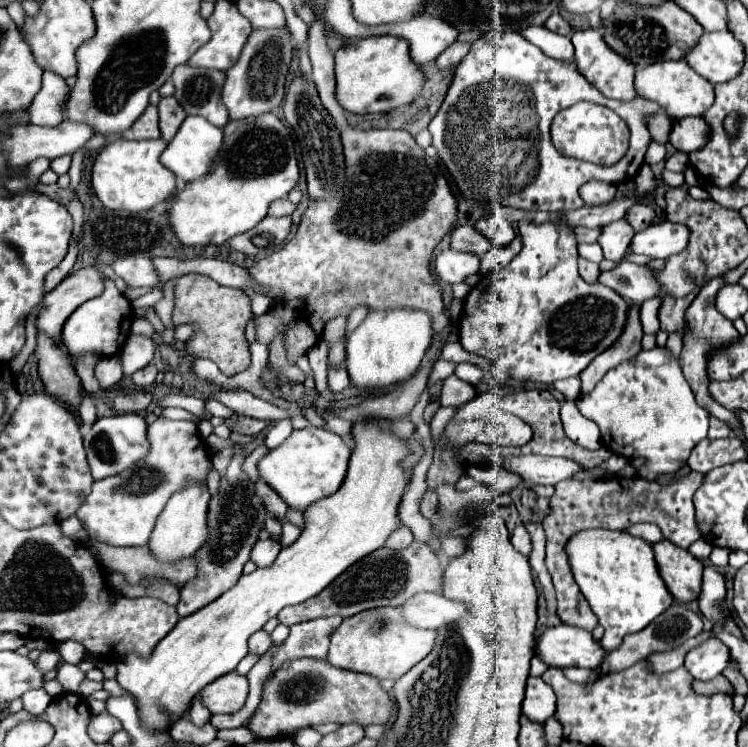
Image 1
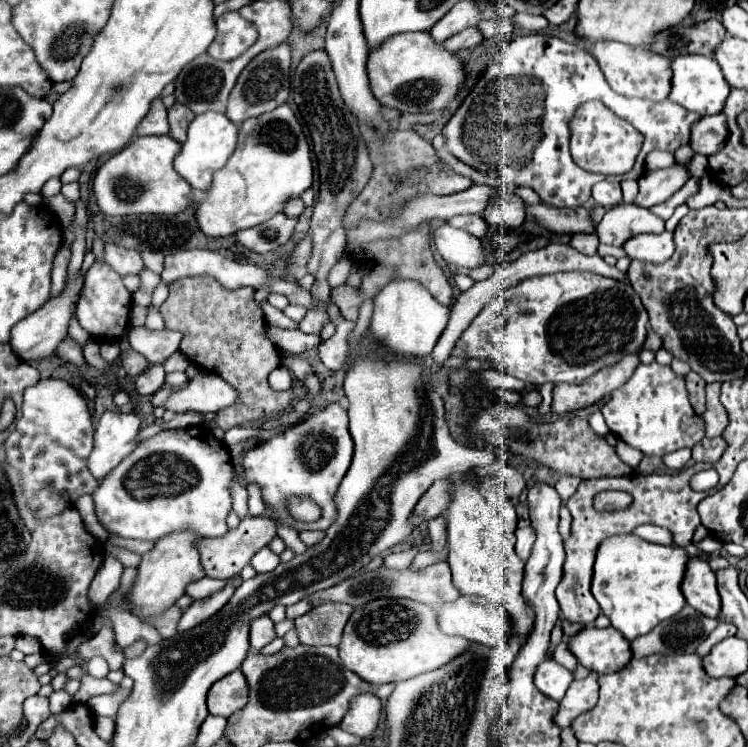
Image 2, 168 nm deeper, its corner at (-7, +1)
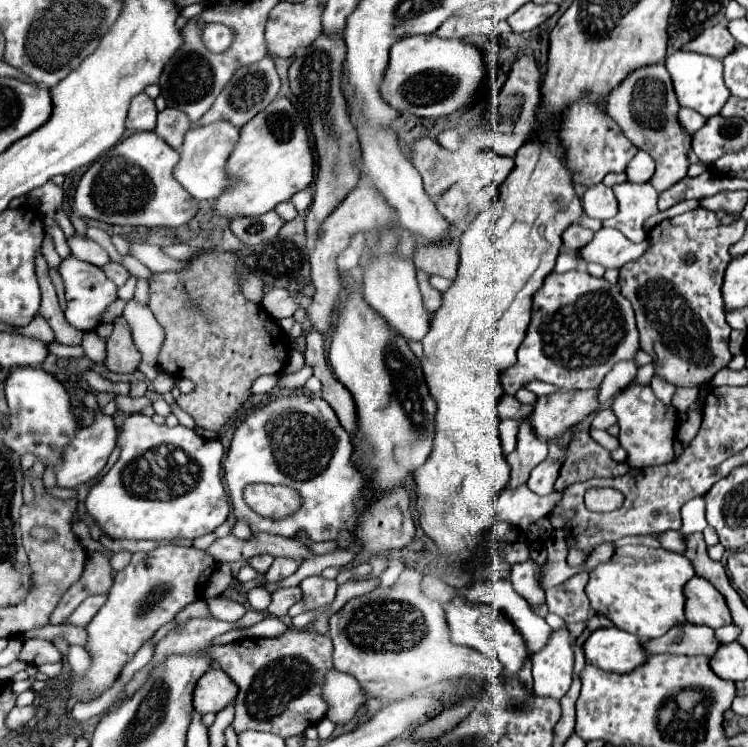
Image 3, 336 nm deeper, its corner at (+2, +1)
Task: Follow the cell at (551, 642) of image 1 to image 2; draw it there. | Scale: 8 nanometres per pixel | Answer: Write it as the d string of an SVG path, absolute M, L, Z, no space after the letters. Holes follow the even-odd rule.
M593 625L579 631L569 641L571 653L595 673L615 673L627 667L633 657L629 641L611 625L597 629Z

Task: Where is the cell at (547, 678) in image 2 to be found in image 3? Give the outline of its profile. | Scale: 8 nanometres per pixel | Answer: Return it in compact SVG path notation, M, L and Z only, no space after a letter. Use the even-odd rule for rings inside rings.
M568 629L552 633L548 645L532 655L534 667L534 691L536 695L560 699L572 683L572 665L574 653L570 647Z

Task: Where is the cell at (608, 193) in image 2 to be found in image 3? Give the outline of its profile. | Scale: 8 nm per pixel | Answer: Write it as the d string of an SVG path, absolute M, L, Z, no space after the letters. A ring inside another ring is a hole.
M598 183L598 185L592 185L586 189L584 199L582 199L582 207L584 207L586 215L596 217L600 221L614 217L618 213L616 197L614 197L612 189L606 187L604 183Z

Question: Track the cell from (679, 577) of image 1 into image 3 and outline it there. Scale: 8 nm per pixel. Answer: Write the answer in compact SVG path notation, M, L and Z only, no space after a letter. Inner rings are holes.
M698 575L692 577L692 581L688 581L688 585L684 587L684 595L684 615L690 623L708 625L712 629L732 623L724 597L712 587L710 581L704 581Z

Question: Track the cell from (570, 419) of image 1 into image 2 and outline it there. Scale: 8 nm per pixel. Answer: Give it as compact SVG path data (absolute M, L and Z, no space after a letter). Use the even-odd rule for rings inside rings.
M595 411L595 413L589 417L589 423L591 423L593 431L595 431L595 433L599 433L601 437L607 433L607 425L605 425L605 419L603 419L601 411Z

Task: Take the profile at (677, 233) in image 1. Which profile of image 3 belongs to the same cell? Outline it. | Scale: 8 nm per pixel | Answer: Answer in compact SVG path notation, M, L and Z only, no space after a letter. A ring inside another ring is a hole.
M602 227L594 239L580 249L580 257L588 263L600 263L606 269L614 267L620 269L624 263L636 261L636 257L642 257L648 251L648 239L642 243L632 243L628 237L624 237L618 229L606 229Z

